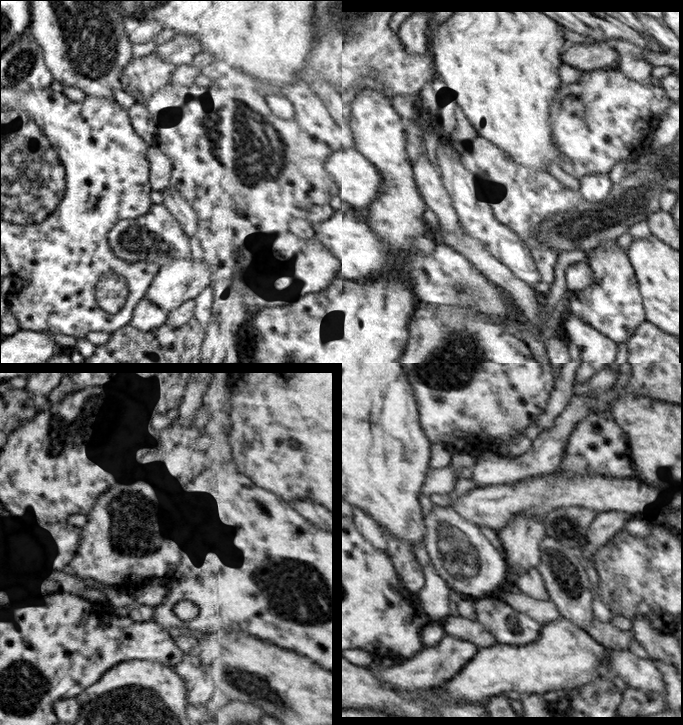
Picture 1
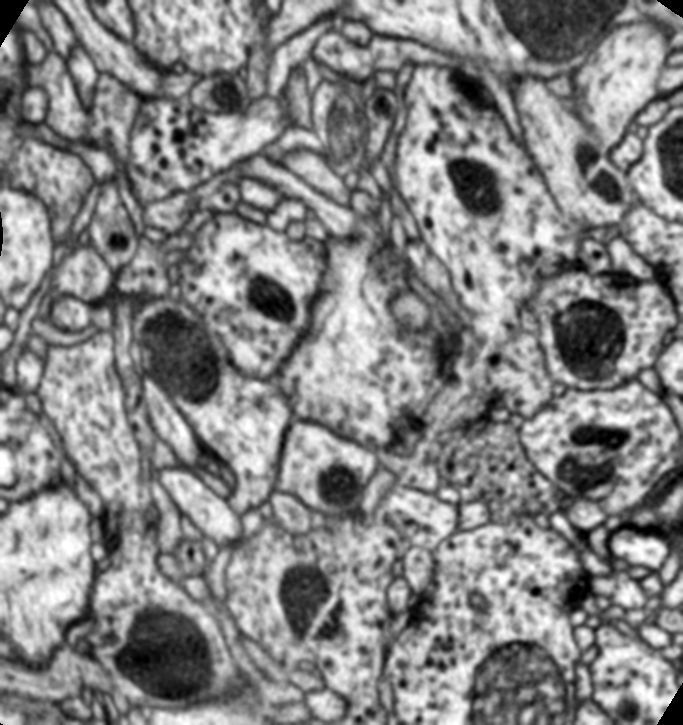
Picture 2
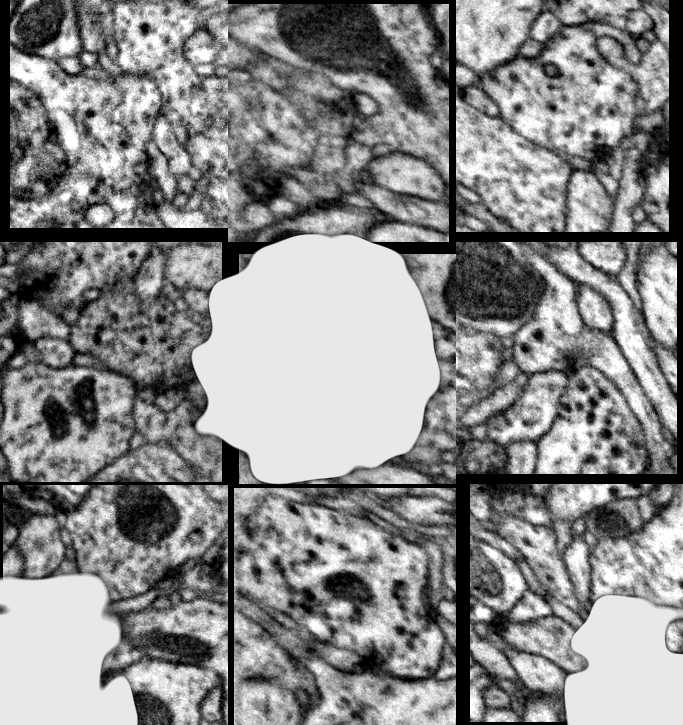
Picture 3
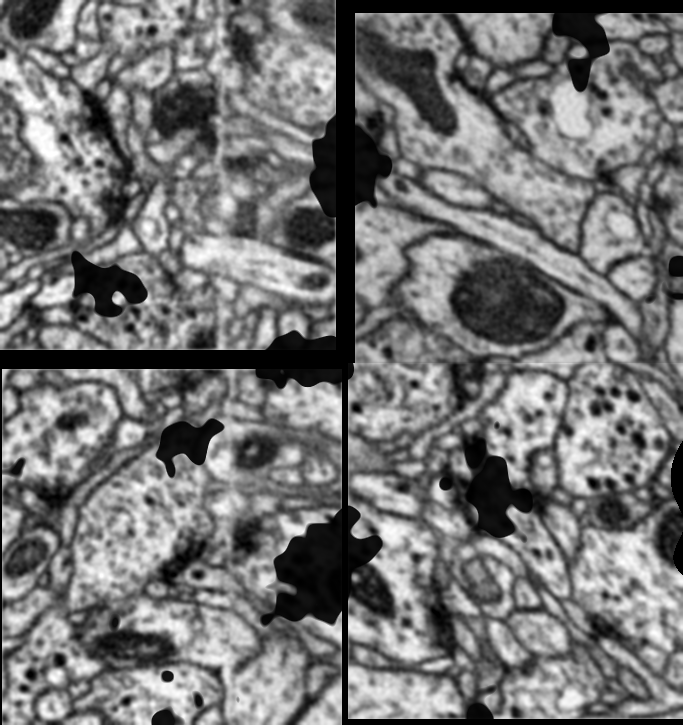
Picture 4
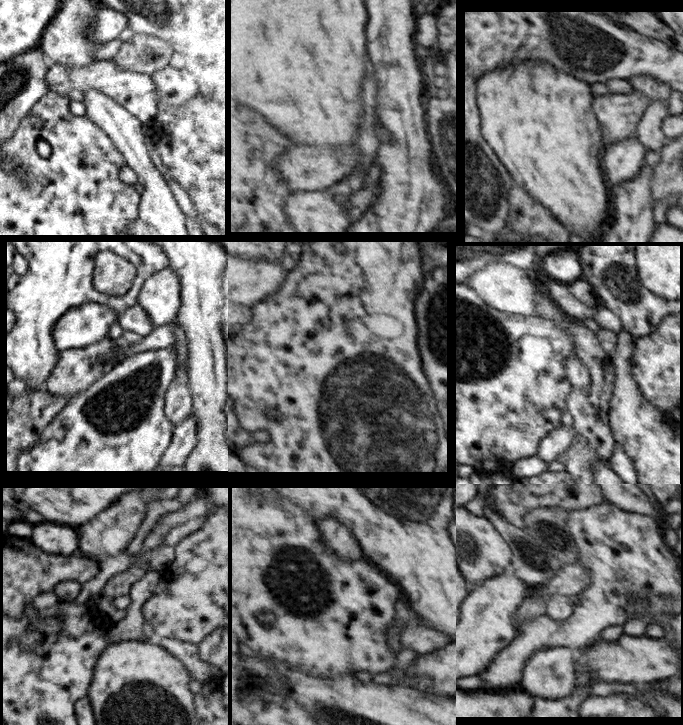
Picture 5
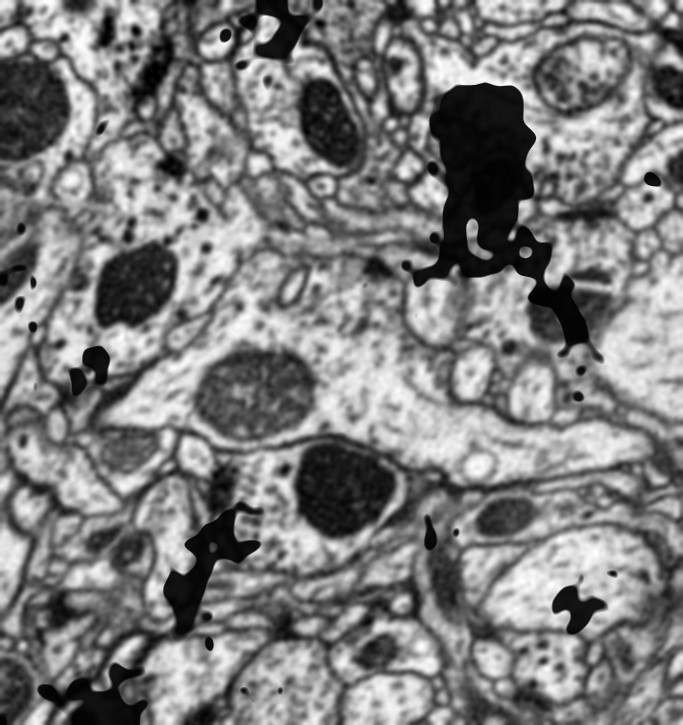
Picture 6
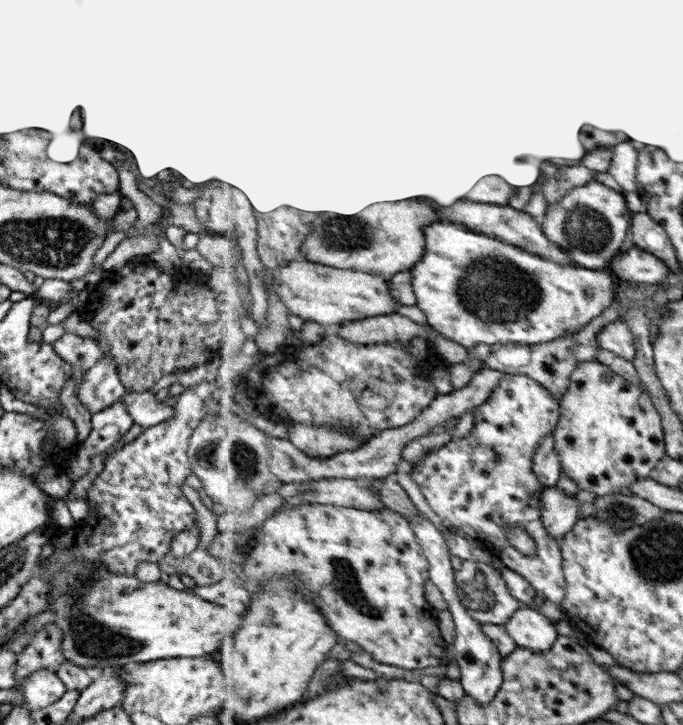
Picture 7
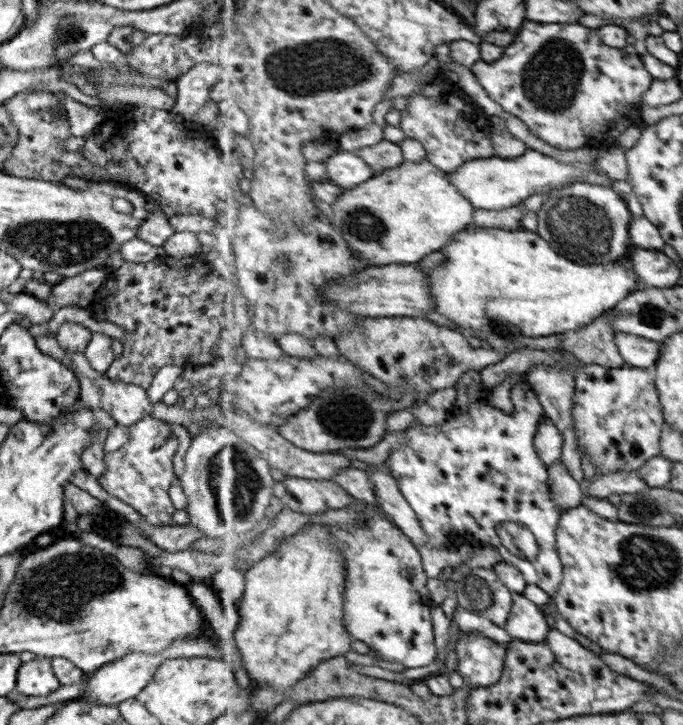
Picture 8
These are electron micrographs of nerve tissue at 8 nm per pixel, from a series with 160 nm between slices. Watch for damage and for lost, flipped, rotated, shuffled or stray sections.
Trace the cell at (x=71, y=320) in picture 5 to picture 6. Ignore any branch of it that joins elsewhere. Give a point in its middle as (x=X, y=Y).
(x=402, y=70)

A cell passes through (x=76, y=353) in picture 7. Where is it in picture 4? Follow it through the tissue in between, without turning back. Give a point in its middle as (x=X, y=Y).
(x=67, y=345)

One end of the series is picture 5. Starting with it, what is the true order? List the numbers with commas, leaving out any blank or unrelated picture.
5, 6, 1, 2, 3, 4, 7, 8

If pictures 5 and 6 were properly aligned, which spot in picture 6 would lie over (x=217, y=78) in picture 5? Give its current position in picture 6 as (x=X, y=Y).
(x=635, y=287)

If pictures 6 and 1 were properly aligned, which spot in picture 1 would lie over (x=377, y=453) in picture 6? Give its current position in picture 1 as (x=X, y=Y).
(x=420, y=324)

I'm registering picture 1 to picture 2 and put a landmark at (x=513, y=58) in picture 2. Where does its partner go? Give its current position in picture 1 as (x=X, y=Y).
(x=351, y=704)

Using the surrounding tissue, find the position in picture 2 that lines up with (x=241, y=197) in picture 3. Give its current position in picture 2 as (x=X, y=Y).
(x=334, y=556)

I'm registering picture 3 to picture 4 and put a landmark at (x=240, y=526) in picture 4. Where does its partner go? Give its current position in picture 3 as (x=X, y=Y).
(x=244, y=524)

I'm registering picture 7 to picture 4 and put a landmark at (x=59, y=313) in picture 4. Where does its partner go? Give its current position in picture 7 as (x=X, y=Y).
(x=65, y=326)

